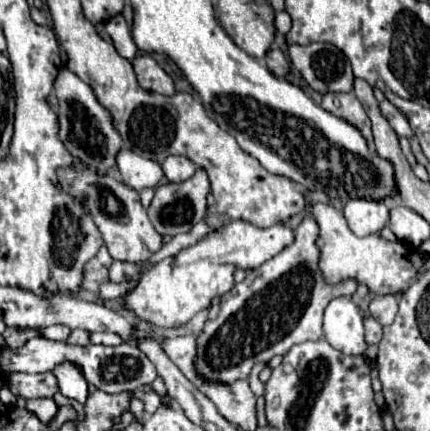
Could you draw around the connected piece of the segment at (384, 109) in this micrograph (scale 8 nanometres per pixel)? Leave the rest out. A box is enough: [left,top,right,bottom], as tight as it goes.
[379,99,413,139]

